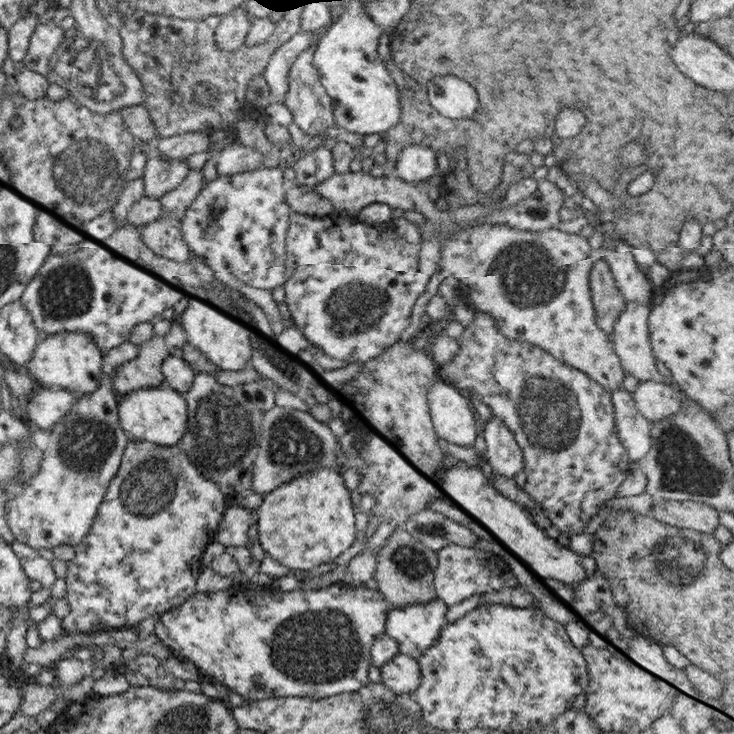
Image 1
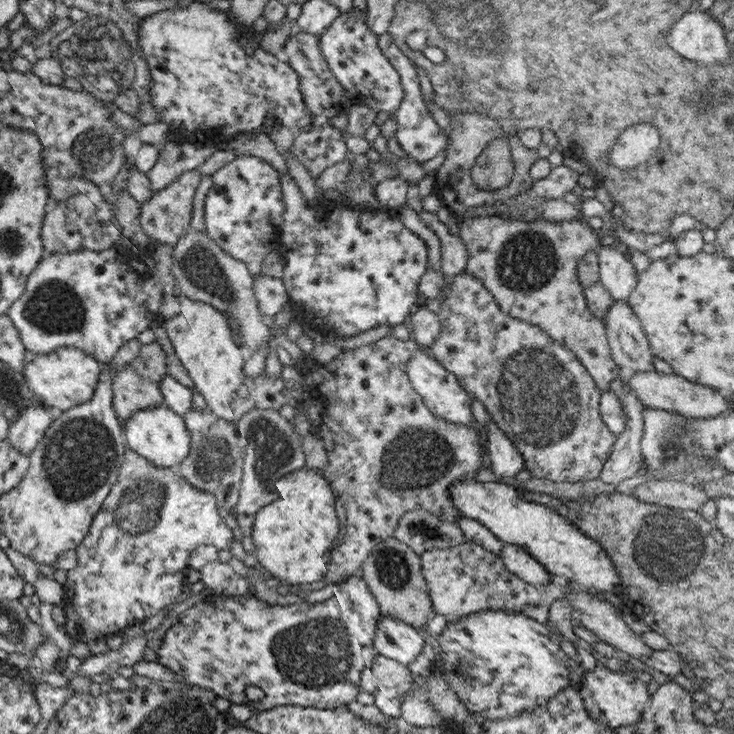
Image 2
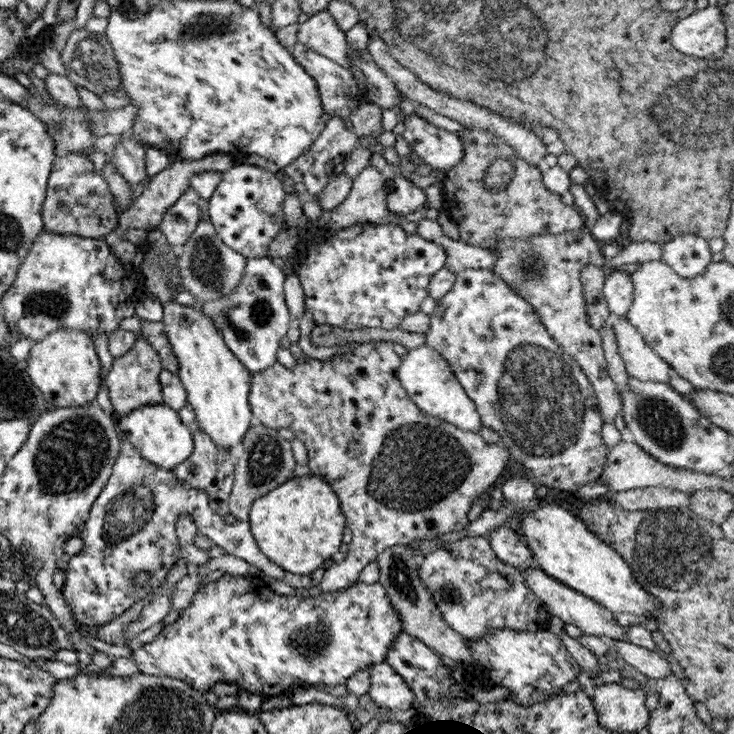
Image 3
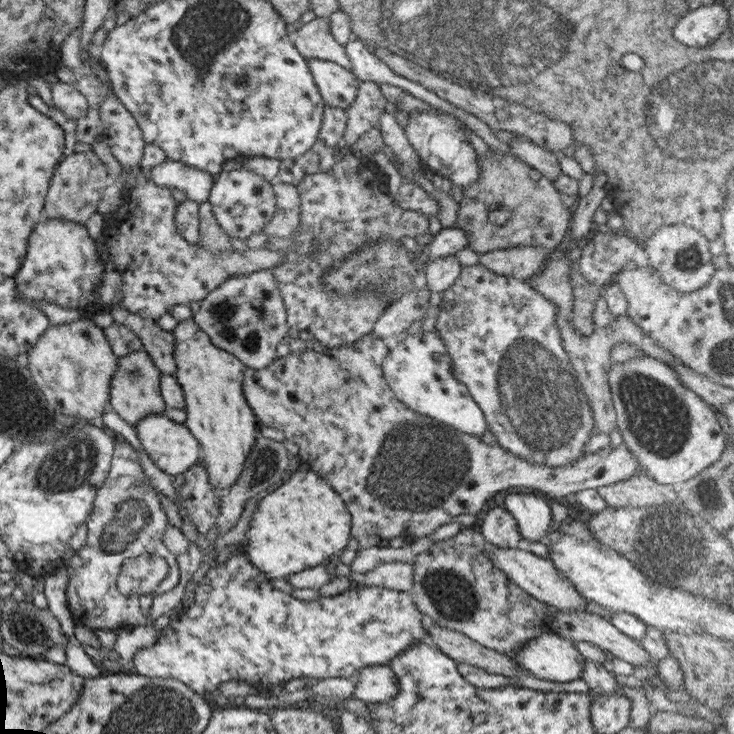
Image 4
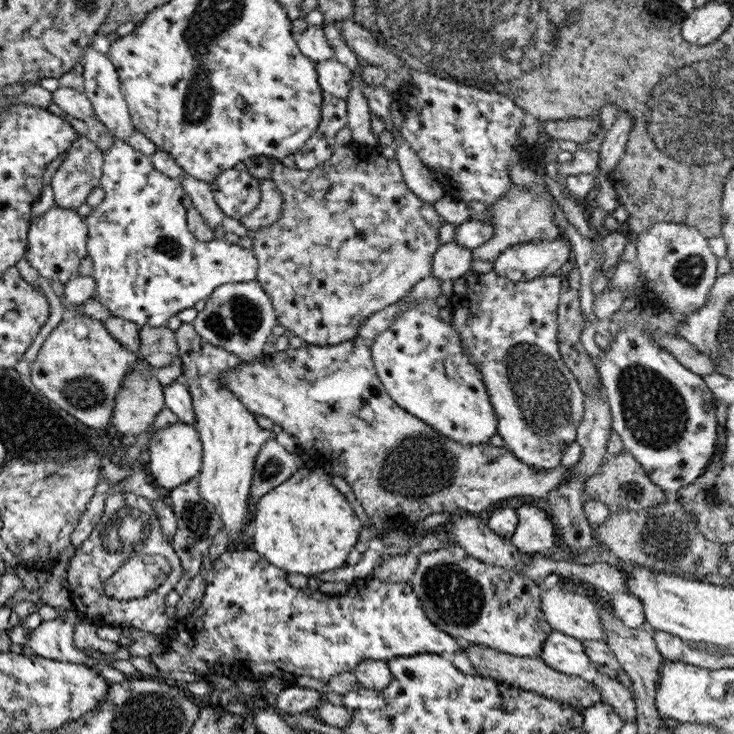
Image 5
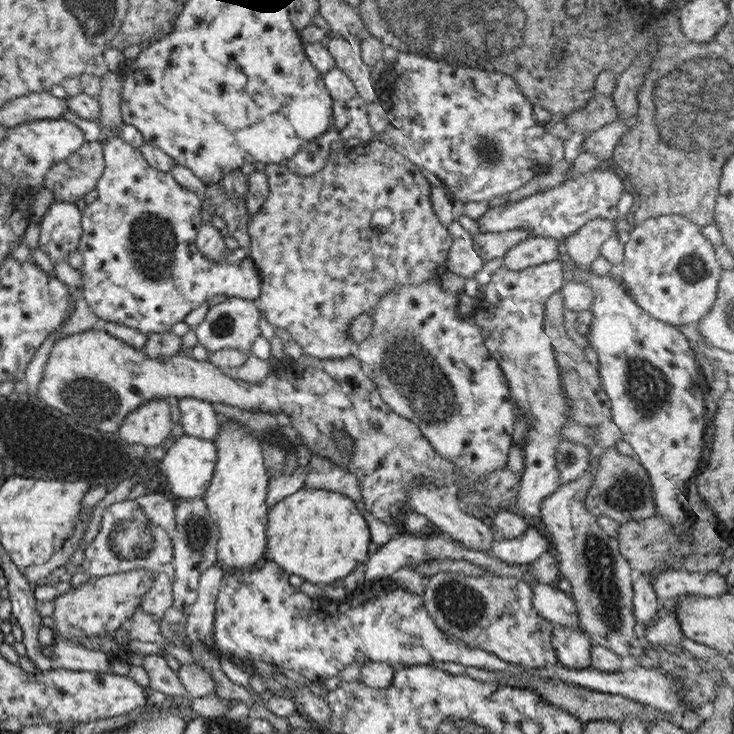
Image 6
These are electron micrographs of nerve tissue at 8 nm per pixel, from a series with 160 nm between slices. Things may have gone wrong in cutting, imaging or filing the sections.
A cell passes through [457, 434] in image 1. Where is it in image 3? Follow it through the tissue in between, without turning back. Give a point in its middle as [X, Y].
[426, 377]

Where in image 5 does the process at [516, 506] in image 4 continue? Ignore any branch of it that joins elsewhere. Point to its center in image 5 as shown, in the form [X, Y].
[535, 534]

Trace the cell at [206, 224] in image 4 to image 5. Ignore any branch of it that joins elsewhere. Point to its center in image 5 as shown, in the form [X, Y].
[200, 193]

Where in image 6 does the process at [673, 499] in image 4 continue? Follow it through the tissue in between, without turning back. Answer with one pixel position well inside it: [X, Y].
[621, 490]

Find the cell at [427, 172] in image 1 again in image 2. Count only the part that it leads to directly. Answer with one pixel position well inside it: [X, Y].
[417, 133]

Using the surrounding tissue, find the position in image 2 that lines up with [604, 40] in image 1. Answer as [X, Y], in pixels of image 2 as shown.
[607, 30]

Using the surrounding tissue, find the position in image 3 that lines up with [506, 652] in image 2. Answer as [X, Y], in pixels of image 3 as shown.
[511, 660]

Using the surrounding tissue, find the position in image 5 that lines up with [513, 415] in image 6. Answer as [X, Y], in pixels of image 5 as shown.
[508, 407]

